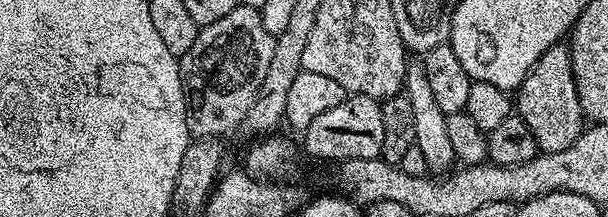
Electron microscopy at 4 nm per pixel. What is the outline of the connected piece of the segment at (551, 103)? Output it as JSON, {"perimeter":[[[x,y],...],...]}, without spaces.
{"perimeter":[[[566,43],[554,44],[537,58],[529,75],[519,83],[517,95],[513,100],[514,107],[525,126],[529,126],[529,134],[533,134],[540,153],[557,153],[577,142],[585,127],[585,117],[575,89],[571,50]]]}

